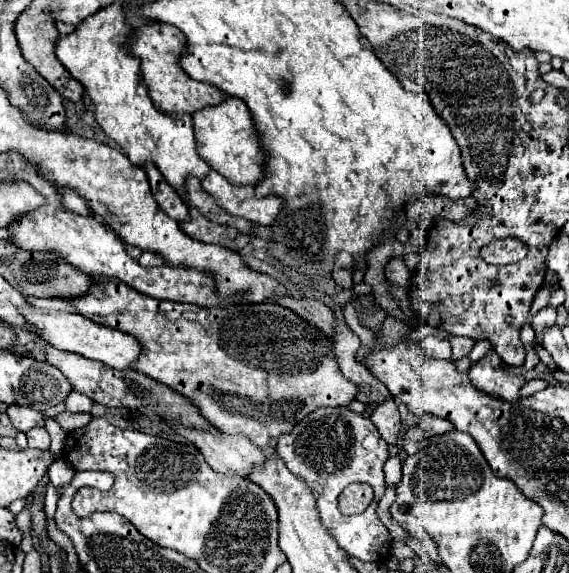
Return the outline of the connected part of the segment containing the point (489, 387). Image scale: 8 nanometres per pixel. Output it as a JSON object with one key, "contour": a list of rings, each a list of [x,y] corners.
{"contour":[[[489,351],[489,355],[469,369],[471,385],[487,395],[495,395],[497,399],[515,401],[519,399],[519,389],[525,383],[525,379],[513,371],[507,371],[501,367],[503,361],[495,355],[495,351]]]}

